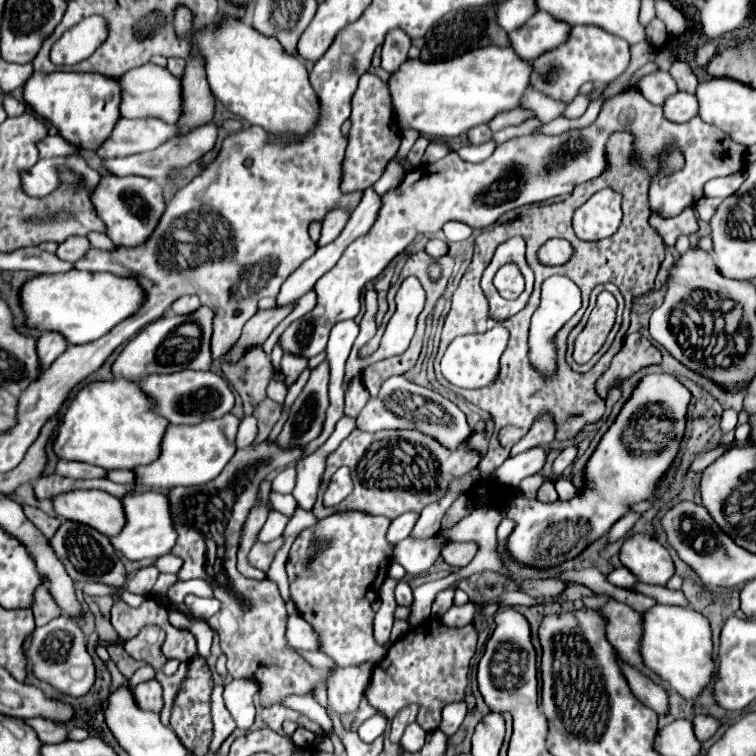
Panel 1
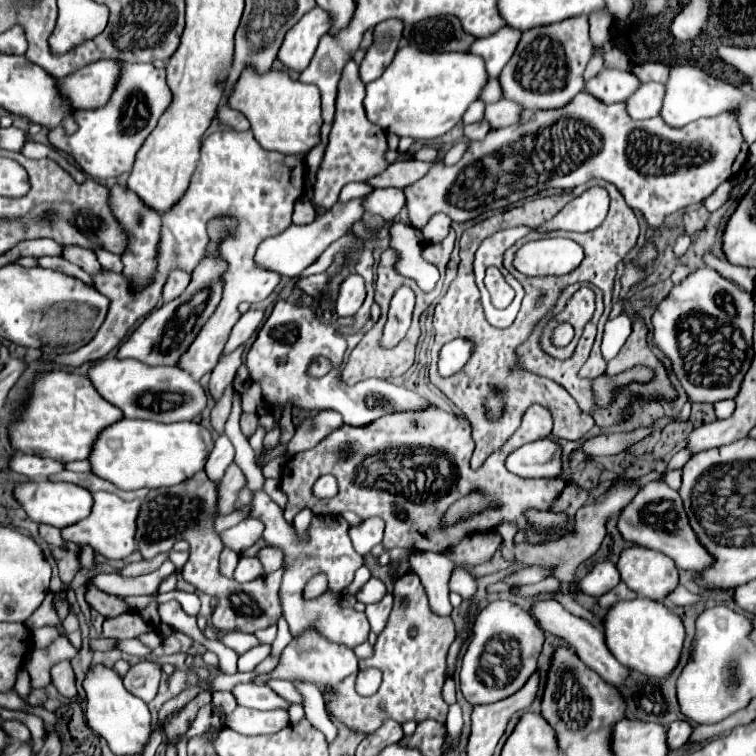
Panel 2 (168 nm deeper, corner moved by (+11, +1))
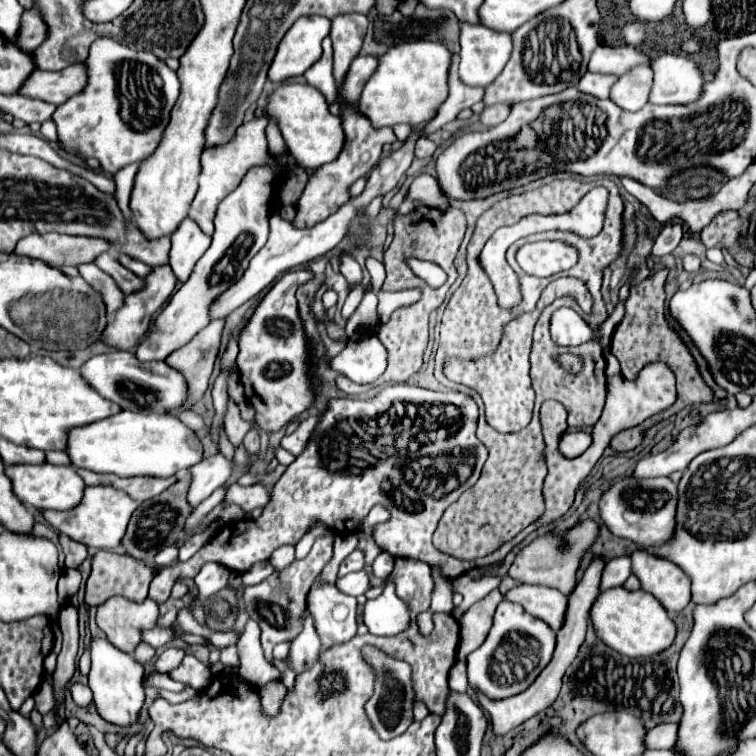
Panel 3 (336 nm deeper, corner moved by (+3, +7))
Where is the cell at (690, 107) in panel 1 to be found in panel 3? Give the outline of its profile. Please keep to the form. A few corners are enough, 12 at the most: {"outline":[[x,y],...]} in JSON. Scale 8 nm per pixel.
{"outline":[[637,66],[611,88],[611,100],[637,112],[649,102],[653,70]]}

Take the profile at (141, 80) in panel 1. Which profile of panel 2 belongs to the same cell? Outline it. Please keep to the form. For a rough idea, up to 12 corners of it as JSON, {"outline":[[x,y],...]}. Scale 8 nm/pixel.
{"outline":[[113,60],[57,80],[73,108],[97,108],[117,80]]}

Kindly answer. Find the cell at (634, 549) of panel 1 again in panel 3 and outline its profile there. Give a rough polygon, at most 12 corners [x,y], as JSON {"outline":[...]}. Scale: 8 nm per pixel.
{"outline":[[645,548],[631,554],[633,574],[667,612],[691,600],[689,576]]}

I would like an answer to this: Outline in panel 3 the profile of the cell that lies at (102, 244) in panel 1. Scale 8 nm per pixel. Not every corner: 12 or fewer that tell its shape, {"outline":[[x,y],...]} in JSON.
{"outline":[[125,254],[119,256],[125,268],[129,268],[137,276],[147,276],[151,266],[129,258]]}

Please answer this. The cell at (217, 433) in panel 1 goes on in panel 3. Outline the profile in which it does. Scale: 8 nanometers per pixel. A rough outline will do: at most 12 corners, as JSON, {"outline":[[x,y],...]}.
{"outline":[[121,410],[69,432],[73,466],[169,478],[201,462],[177,416]]}

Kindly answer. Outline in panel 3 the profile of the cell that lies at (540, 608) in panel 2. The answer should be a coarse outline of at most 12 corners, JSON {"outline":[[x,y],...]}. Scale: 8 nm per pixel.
{"outline":[[521,584],[505,598],[555,632],[569,598],[555,588]]}

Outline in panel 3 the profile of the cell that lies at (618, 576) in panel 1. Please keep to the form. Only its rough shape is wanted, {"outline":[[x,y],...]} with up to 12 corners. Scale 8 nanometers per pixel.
{"outline":[[629,556],[603,568],[601,590],[621,586],[631,574]]}

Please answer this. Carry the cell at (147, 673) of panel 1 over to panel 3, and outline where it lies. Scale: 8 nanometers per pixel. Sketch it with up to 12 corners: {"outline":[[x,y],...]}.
{"outline":[[113,596],[97,626],[115,648],[133,654],[139,628],[153,628],[159,606]]}

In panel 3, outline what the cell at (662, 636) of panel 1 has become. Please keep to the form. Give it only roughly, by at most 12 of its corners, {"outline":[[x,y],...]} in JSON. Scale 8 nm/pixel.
{"outline":[[645,590],[601,592],[597,636],[633,658],[655,656],[675,620]]}

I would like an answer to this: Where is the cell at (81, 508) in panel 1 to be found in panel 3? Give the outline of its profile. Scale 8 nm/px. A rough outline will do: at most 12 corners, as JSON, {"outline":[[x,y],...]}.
{"outline":[[49,462],[5,470],[15,496],[37,510],[83,500],[75,468]]}

